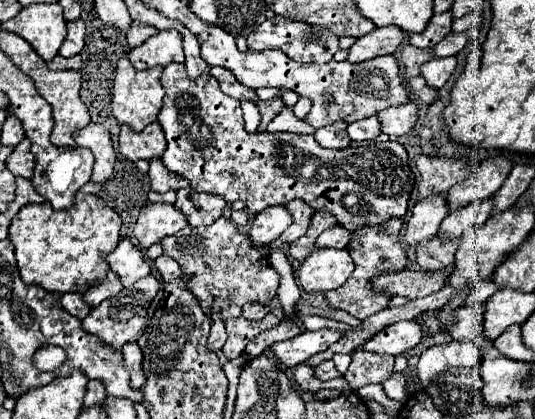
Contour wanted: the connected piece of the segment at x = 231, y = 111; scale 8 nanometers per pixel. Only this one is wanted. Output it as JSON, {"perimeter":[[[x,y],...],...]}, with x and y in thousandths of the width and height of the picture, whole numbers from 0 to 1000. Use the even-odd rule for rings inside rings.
{"perimeter":[[[316,153],[301,181],[308,234],[297,267],[297,291],[312,325],[312,358],[301,372],[305,391],[350,425],[364,453],[383,453],[424,473],[424,482],[454,477],[469,511],[480,511],[503,492],[536,487],[551,473],[578,482],[589,501],[619,506],[649,549],[671,549],[682,539],[705,539],[731,520],[753,520],[761,511],[761,482],[776,439],[776,420],[761,387],[761,363],[742,334],[690,339],[682,348],[656,348],[645,358],[600,353],[585,325],[555,320],[503,320],[465,325],[458,315],[450,248],[413,220],[409,196],[379,172],[372,186],[353,191],[342,153]]]}

